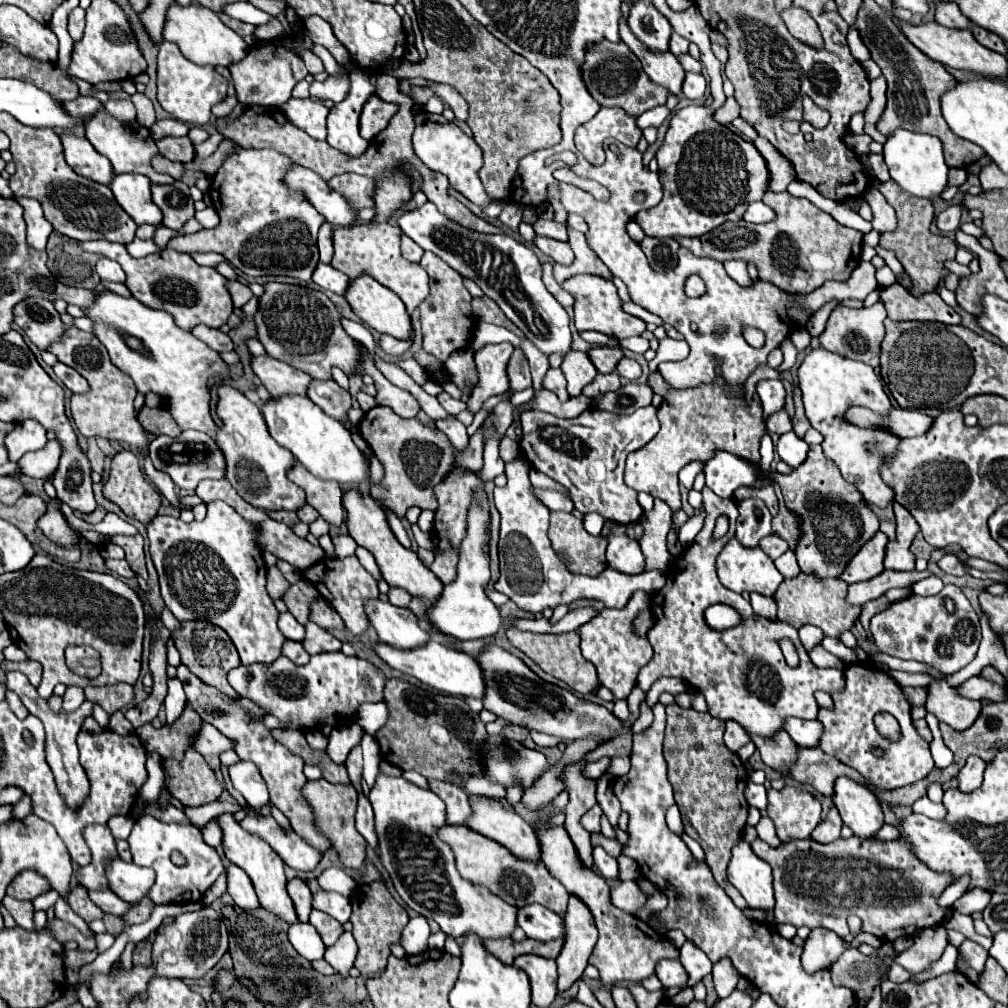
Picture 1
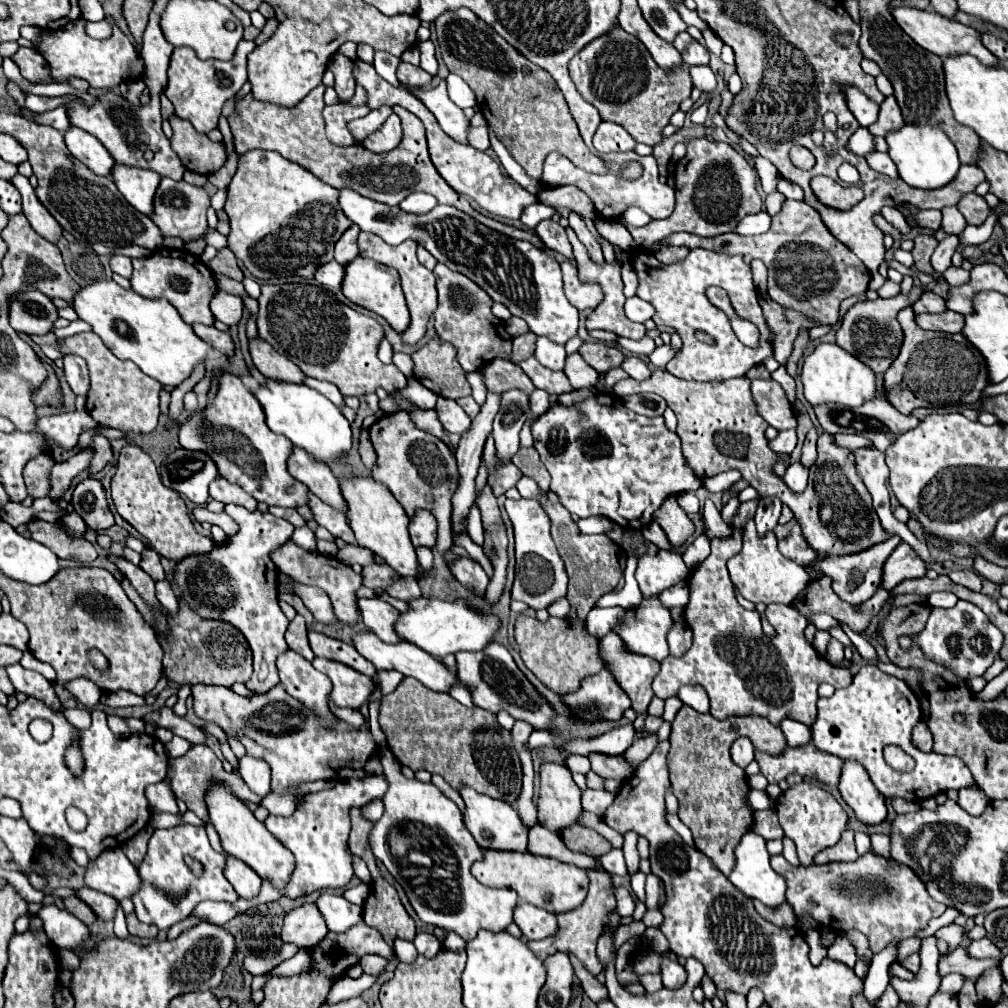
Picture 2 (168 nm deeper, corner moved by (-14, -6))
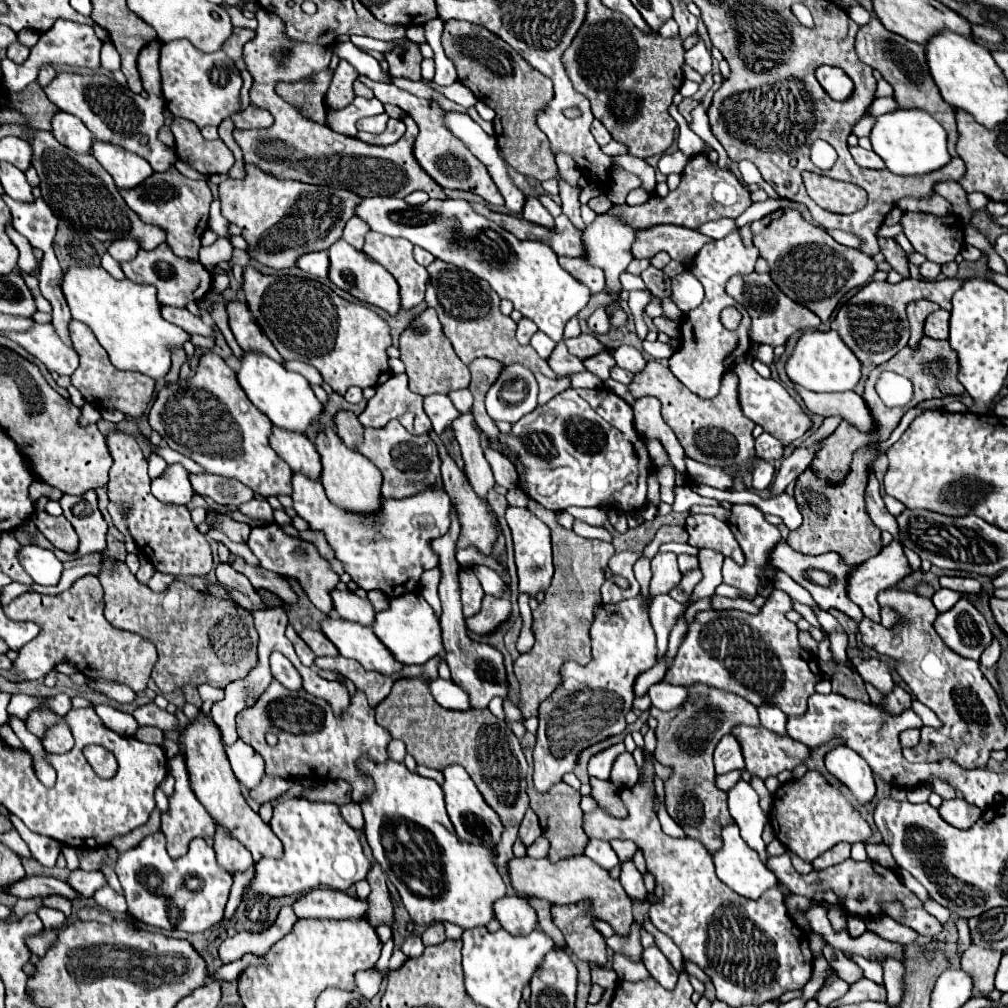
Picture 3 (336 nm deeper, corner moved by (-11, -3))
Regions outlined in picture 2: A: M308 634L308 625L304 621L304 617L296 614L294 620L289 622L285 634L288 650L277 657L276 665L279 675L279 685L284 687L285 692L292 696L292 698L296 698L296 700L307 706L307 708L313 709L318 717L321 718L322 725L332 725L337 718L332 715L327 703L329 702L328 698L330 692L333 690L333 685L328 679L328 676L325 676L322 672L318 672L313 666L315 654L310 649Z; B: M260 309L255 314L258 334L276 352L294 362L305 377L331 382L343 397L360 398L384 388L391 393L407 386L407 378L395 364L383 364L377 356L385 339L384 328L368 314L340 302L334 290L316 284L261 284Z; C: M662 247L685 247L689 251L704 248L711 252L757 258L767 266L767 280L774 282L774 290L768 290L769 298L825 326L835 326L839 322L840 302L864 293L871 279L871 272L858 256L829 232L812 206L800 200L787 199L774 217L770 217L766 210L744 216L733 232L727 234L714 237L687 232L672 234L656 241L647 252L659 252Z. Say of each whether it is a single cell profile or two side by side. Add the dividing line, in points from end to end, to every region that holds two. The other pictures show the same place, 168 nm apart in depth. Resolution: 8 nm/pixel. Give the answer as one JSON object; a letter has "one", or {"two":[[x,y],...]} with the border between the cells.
{"A":{"two":[[288,649],[296,651],[312,663]]},"B":"one","C":{"two":[[772,217],[768,228],[761,233],[738,235],[732,232]]}}

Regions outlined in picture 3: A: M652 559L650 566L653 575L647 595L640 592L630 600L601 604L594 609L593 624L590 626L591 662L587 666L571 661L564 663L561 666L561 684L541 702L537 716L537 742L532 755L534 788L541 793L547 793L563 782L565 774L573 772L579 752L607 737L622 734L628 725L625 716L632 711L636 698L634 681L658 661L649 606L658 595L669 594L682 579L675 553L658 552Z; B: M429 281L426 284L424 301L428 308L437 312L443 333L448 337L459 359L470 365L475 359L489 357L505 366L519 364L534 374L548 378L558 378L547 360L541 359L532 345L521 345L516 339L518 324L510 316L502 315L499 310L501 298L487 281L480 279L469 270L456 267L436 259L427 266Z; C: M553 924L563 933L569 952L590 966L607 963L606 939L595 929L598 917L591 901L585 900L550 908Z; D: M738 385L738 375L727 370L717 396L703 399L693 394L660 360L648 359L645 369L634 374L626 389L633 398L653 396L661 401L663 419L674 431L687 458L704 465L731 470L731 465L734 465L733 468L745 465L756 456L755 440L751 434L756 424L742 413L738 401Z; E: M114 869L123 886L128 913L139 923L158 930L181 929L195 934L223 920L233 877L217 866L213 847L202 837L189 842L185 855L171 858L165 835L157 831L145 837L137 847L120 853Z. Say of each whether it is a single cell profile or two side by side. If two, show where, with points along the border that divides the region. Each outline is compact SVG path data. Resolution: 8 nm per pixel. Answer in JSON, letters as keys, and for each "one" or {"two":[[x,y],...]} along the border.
{"A":"one","B":"one","C":"one","D":"one","E":"one"}

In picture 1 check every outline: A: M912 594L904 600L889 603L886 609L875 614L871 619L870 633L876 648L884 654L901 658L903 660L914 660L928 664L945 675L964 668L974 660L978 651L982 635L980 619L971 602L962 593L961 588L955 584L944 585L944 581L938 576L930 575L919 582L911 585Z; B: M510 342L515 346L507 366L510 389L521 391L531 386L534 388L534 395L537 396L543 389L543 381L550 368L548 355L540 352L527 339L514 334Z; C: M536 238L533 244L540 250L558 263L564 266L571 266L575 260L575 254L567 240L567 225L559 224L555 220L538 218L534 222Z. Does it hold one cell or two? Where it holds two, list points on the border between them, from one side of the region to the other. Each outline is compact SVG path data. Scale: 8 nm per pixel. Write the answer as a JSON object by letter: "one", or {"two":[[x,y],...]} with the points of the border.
{"A":{"two":[[944,585],[937,593],[931,595],[912,593]]},"B":{"two":[[515,347],[517,346],[522,351],[529,366],[532,380],[531,386]]},"C":{"two":[[537,235],[552,238],[566,241]]}}

